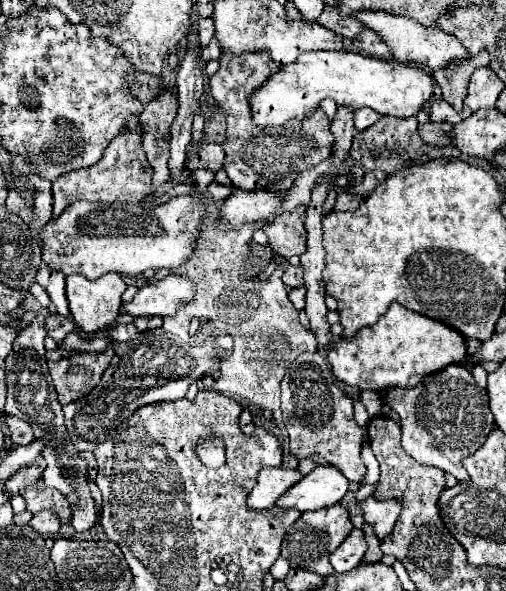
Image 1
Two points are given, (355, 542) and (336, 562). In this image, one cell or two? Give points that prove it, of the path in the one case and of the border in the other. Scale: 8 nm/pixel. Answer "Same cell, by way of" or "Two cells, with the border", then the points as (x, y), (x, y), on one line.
Same cell, by way of (336, 559)

